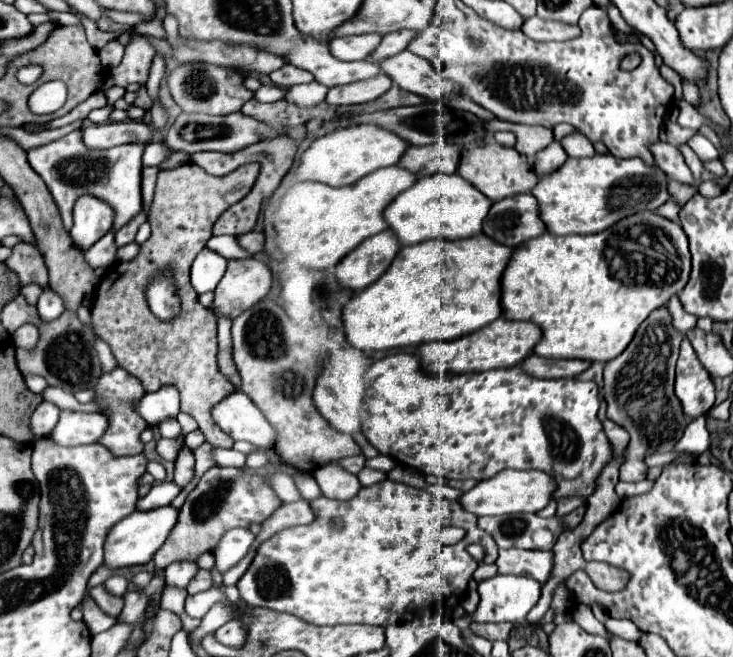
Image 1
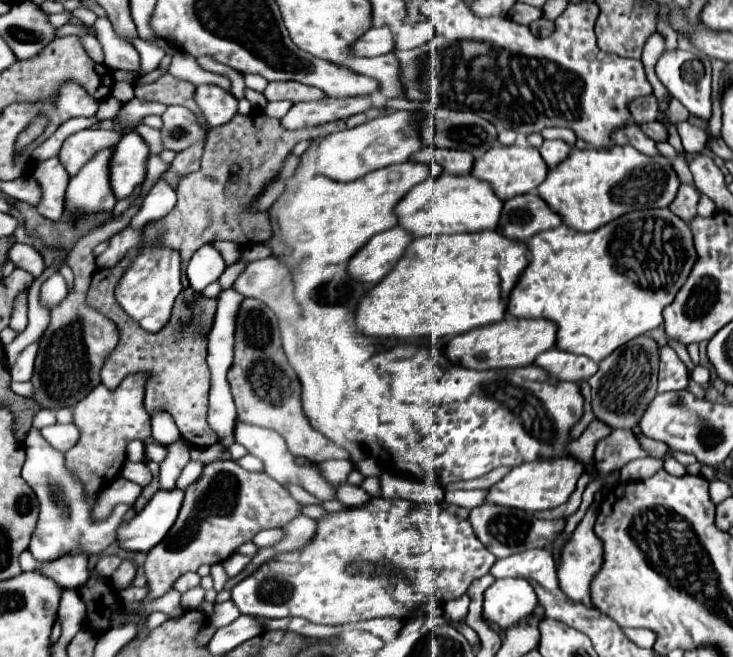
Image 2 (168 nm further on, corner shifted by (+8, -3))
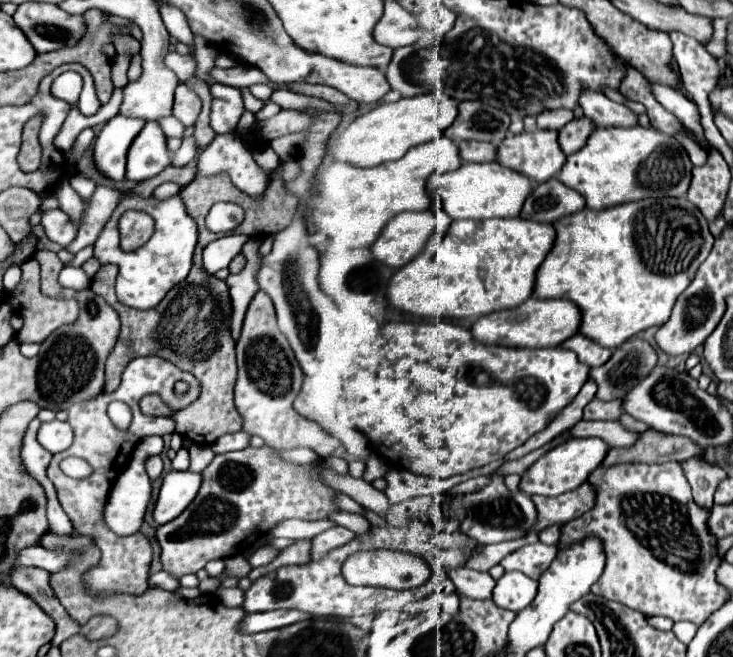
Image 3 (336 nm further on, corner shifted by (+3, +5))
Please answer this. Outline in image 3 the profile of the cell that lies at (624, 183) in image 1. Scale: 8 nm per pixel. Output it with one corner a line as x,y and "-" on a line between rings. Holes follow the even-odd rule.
595,128
593,134
589,136
587,144
577,150
575,154
567,156
567,162
563,164
561,172
557,174
557,178
573,188
575,192
579,192
585,198
587,208
591,210
605,210
617,204
625,204
625,202
633,202
633,200
643,200
643,198
663,198
663,196
673,196
673,198
681,198
685,196
687,188
689,188
689,180
691,180
691,160
687,156
687,152
681,148
681,144
655,130
655,128

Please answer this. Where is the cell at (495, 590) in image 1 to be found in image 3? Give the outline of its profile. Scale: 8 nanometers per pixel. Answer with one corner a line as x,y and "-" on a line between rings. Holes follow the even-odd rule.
505,572
493,588
493,602
499,608
519,612
533,602
537,594
537,582
523,572

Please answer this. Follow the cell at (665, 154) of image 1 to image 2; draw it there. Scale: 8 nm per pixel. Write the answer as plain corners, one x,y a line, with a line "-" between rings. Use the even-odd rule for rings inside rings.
626,124
626,126
622,126
622,128
616,128
610,138
612,138
612,144
630,144
630,146
634,146
636,150
648,154
648,156
658,154
654,140
650,140
650,138
640,130
638,124

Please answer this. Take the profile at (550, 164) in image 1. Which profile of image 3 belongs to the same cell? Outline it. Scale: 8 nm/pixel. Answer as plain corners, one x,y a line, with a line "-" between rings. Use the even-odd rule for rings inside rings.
575,118
571,124
567,124
567,126
563,126
559,130
559,146
561,146
561,150
567,156
573,154
573,152
577,152
579,148
583,148
583,144
587,142
587,138
589,138
591,132
593,132
591,120
587,120
587,118
577,120

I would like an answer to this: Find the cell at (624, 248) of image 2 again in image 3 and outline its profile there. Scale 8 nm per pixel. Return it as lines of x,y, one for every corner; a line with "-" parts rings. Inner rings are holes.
669,198
663,200
641,200
641,202
631,202
631,204
621,204
615,208
607,208
603,212
591,212
589,208
583,208
579,212
575,212
573,216
563,216
563,220
553,222
555,228
555,244
551,248
551,252
547,254
547,258
543,260
543,264
537,270
537,280
535,280
535,290
533,296
541,298
541,300
551,300
551,298
563,298
563,300
571,300
573,304
577,304
581,308
581,326
579,332
587,338
591,338
593,342
597,342
603,348
617,348
619,344
623,344
627,338
635,336
641,330
647,330
651,326
661,326
667,322
667,318
671,316
671,308
675,304
675,300
679,298
679,294
691,284
697,268
701,266
701,262
709,256
711,248
713,248
713,234
707,228
707,220
703,218
703,214
687,200
687,198
671,198
671,208
669,208

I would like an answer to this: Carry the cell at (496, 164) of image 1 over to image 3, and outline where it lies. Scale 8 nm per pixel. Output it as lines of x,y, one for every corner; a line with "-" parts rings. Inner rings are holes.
535,130
535,132
507,134
507,138
497,146
497,162
519,174
525,174
533,184
541,184
559,174
561,166
565,164
565,154
559,148
557,132

